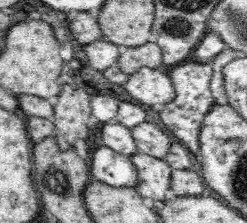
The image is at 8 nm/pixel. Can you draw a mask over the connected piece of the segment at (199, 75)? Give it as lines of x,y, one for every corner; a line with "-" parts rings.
200,62
177,64
170,71
169,76
172,84
174,84
174,99
158,108
158,115
162,123
188,147
194,157
200,151
199,133
203,119
209,112
209,109
215,104
215,99
211,94
209,86
211,77
212,68
209,64

